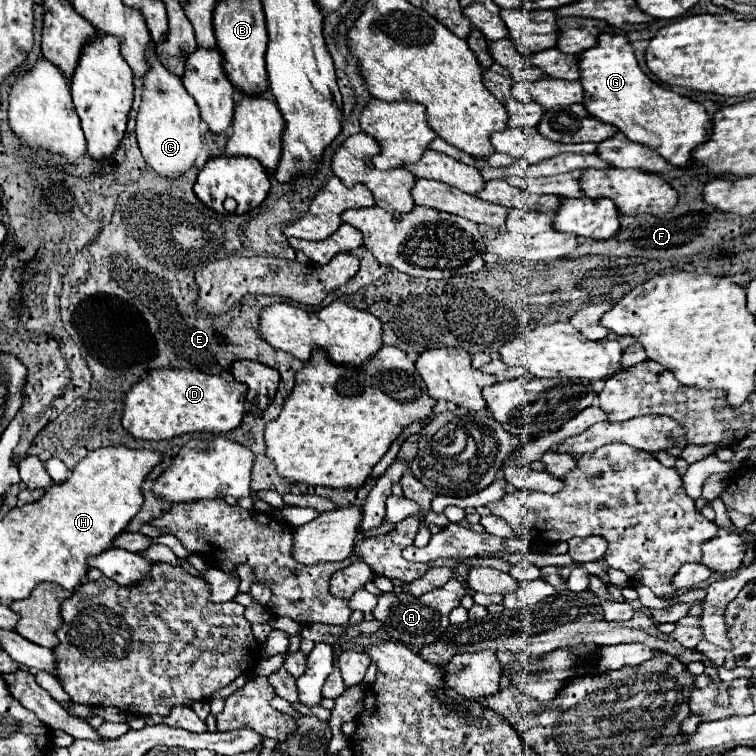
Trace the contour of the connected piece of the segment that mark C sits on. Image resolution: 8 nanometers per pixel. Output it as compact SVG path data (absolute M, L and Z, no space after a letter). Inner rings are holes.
M153 41L149 43L149 51L145 53L145 59L149 61L149 71L145 73L145 79L143 79L143 99L141 99L141 107L139 107L139 113L137 113L137 143L139 143L139 149L141 149L145 161L151 169L155 169L159 175L165 175L165 177L177 177L177 175L181 175L183 171L187 171L189 167L195 165L195 159L201 151L199 107L195 103L195 99L185 91L181 77L171 75L163 67L163 63L157 59Z

